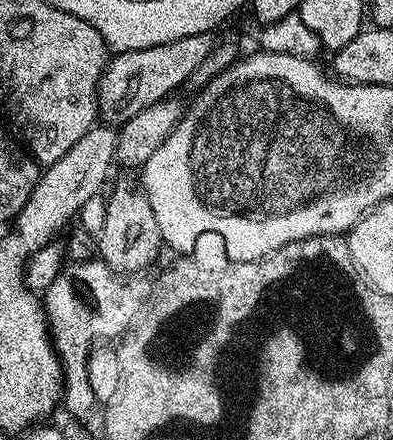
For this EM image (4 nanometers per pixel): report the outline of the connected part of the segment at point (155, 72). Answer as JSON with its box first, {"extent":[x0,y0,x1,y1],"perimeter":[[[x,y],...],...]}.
{"extent":[99,33,218,126],"perimeter":[[[198,33],[172,44],[118,53],[107,65],[99,82],[100,117],[112,126],[122,126],[137,113],[170,97],[182,83],[188,83],[199,66],[218,45],[214,33]]]}

